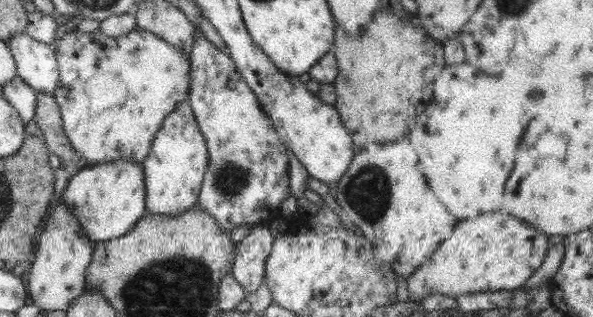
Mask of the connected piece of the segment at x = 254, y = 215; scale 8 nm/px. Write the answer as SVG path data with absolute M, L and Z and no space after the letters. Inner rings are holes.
M196 26L195 41L190 57L189 105L196 122L206 139L209 154L208 168L198 196L198 207L210 214L222 231L232 231L241 224L258 225L262 220L272 220L280 216L281 202L291 196L290 165L287 148L269 116L262 110L251 88L237 71L235 62L226 52L222 52L208 40Z

